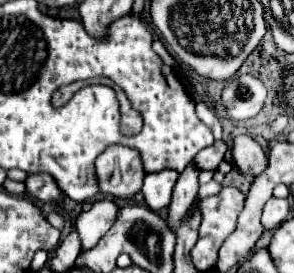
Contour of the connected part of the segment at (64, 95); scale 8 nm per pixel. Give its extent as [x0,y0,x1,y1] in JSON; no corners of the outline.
[53,81,93,107]

